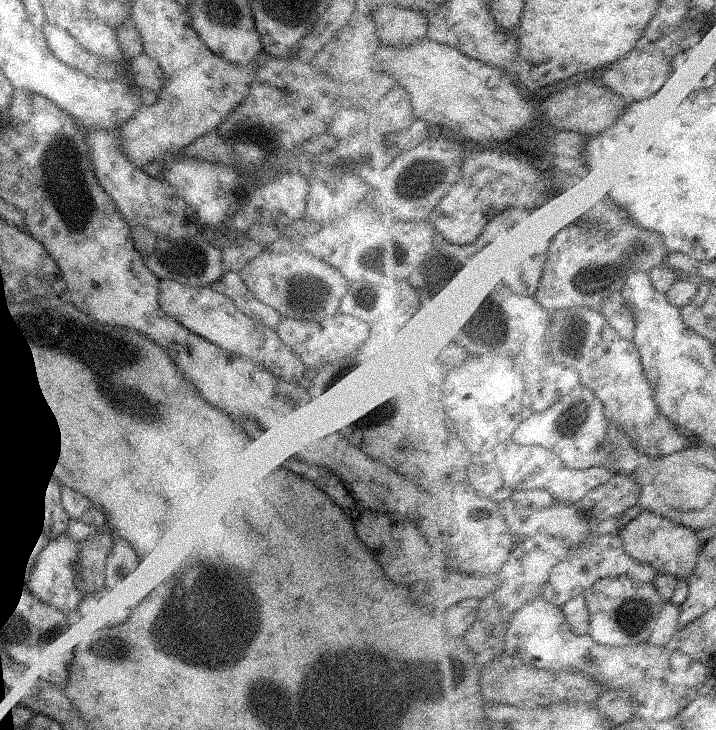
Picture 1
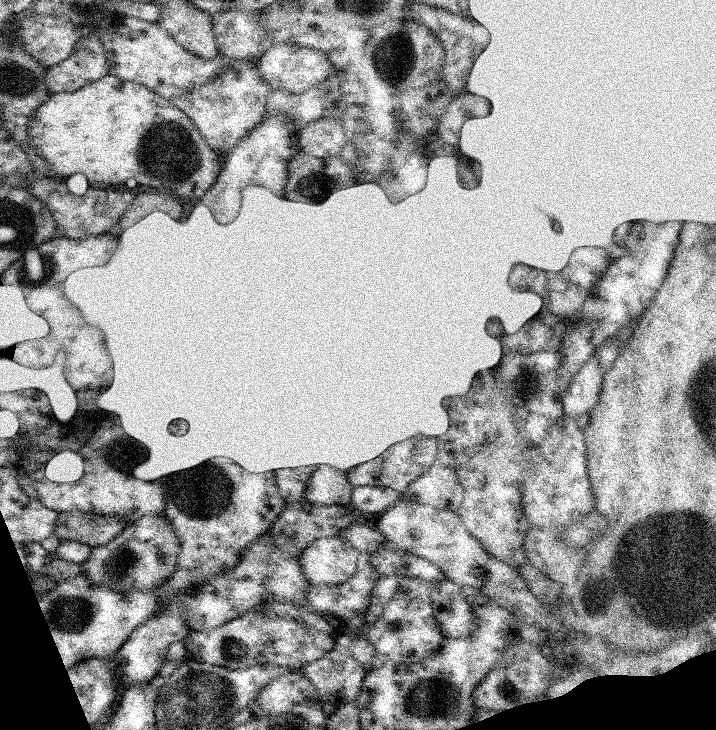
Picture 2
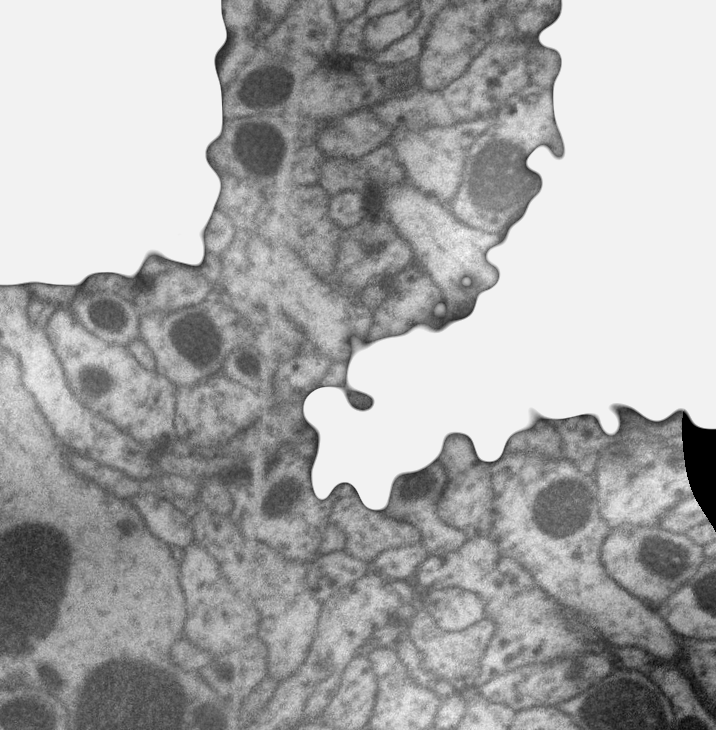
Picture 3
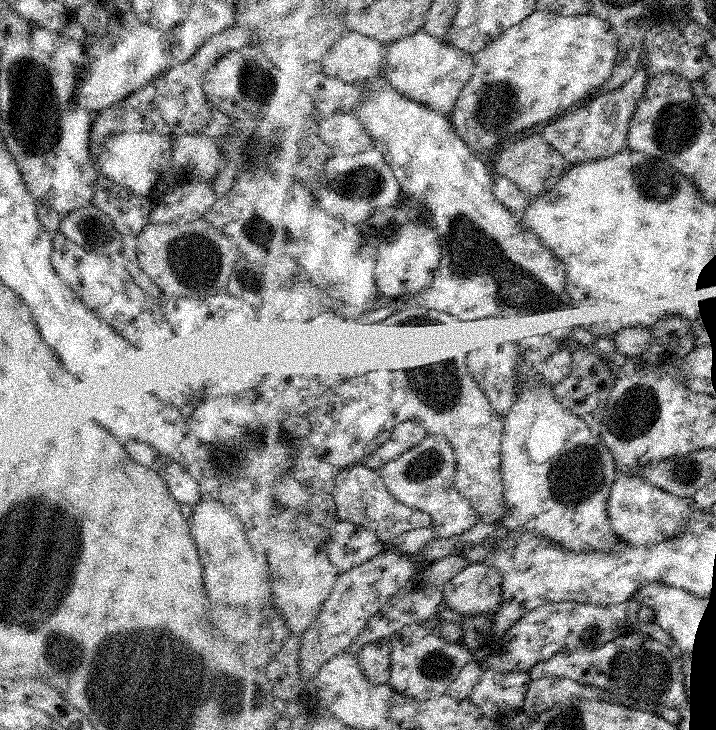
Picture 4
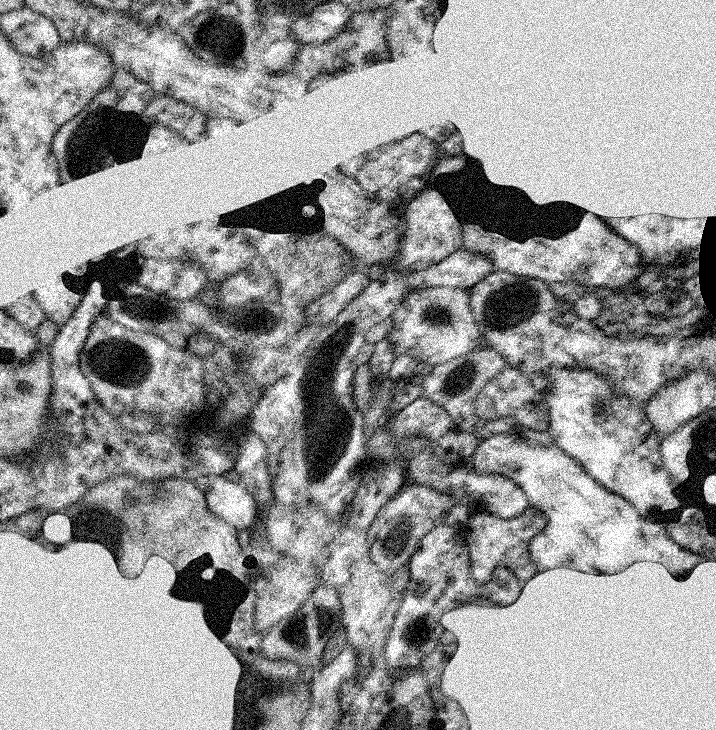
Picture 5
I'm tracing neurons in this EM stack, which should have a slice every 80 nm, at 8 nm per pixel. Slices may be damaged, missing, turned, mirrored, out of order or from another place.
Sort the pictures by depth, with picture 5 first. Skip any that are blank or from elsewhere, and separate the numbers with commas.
5, 3, 2, 4, 1

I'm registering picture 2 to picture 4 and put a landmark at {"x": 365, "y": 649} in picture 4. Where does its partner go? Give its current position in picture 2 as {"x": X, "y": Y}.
{"x": 453, "y": 593}

